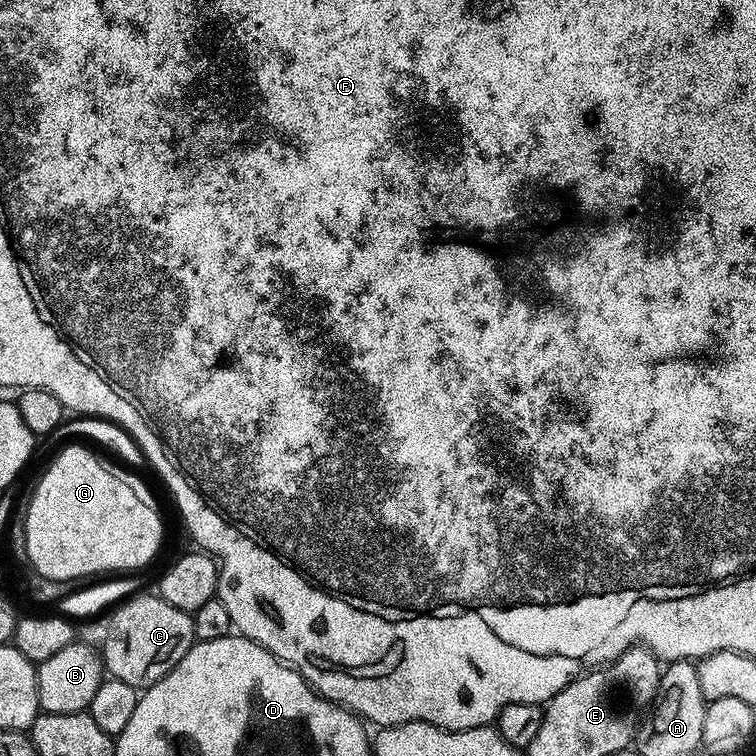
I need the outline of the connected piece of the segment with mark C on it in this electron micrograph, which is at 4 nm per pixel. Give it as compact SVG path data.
M158 594L135 596L125 599L111 613L113 616L104 636L102 659L111 679L143 690L170 674L170 670L174 670L174 666L178 666L192 645L197 643L197 639L189 613L178 610L178 606L170 606L170 602Z

